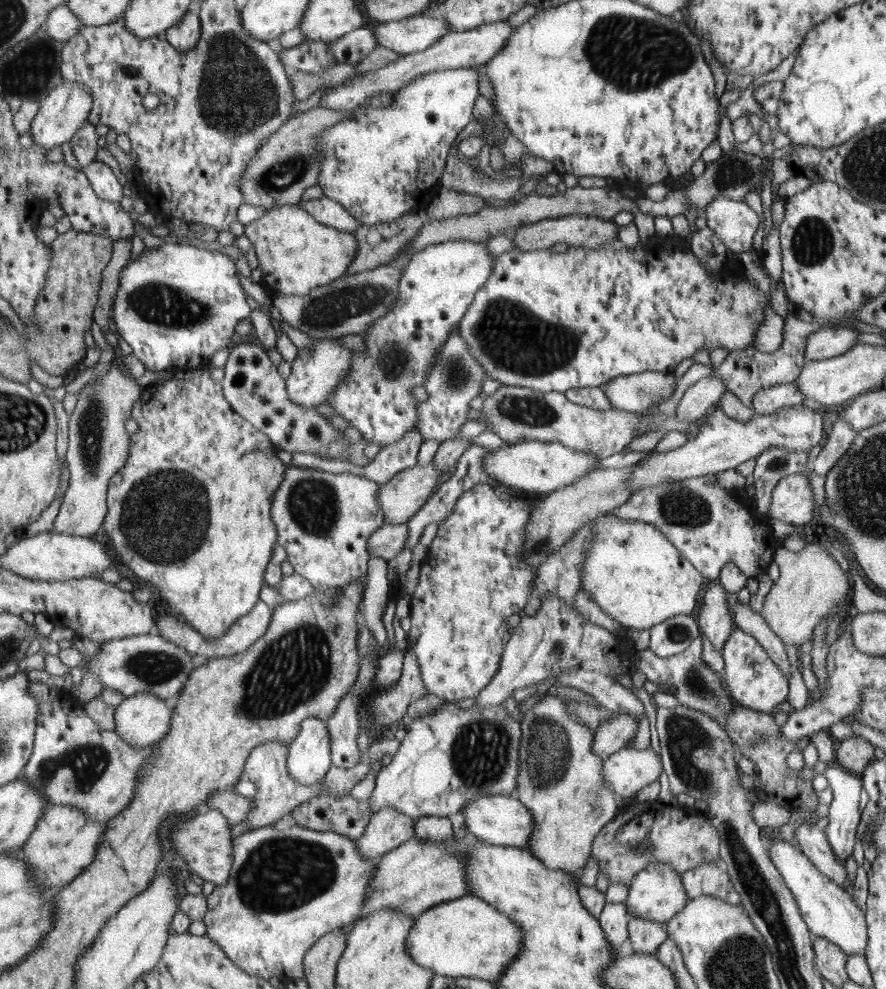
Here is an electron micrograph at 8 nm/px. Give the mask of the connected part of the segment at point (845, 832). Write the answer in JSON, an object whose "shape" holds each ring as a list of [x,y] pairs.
{"shape":[[[829,764],[827,770],[823,775],[828,779],[829,788],[833,793],[833,800],[830,807],[830,814],[828,816],[828,827],[824,831],[834,856],[840,860],[840,862],[846,862],[848,856],[854,852],[854,844],[856,844],[857,830],[861,822],[860,810],[860,793],[863,789],[863,783],[858,775],[854,775],[845,772],[838,764]]]}

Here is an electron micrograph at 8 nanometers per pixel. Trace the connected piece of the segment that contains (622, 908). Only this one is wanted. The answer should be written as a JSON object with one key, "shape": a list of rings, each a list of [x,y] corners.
{"shape":[[[625,903],[605,904],[600,913],[599,920],[606,934],[606,938],[610,940],[610,944],[618,953],[622,952],[622,944],[628,938],[628,918],[626,918],[626,909],[629,909]]]}

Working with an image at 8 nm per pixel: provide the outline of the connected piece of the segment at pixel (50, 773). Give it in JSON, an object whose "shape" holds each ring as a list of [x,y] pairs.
{"shape":[[[30,681],[30,694],[34,694],[38,700],[40,712],[33,755],[25,766],[21,780],[50,798],[53,806],[73,807],[81,811],[82,815],[88,815],[94,823],[107,822],[126,810],[125,807],[137,796],[137,778],[140,778],[141,766],[147,764],[153,754],[157,754],[159,742],[148,748],[130,747],[116,732],[102,728],[95,719],[84,714],[84,708],[80,710],[78,698],[74,698],[72,692],[66,692],[66,689],[64,694],[56,694],[48,685]]]}

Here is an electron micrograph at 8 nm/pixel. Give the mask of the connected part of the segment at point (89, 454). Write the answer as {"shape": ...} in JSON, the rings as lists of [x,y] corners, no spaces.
{"shape":[[[113,364],[100,382],[89,382],[76,394],[75,410],[69,415],[66,461],[70,471],[68,489],[52,530],[75,537],[93,538],[108,516],[109,485],[114,473],[125,468],[131,456],[133,438],[126,432],[125,422],[141,399],[143,387],[134,376],[126,376]]]}

